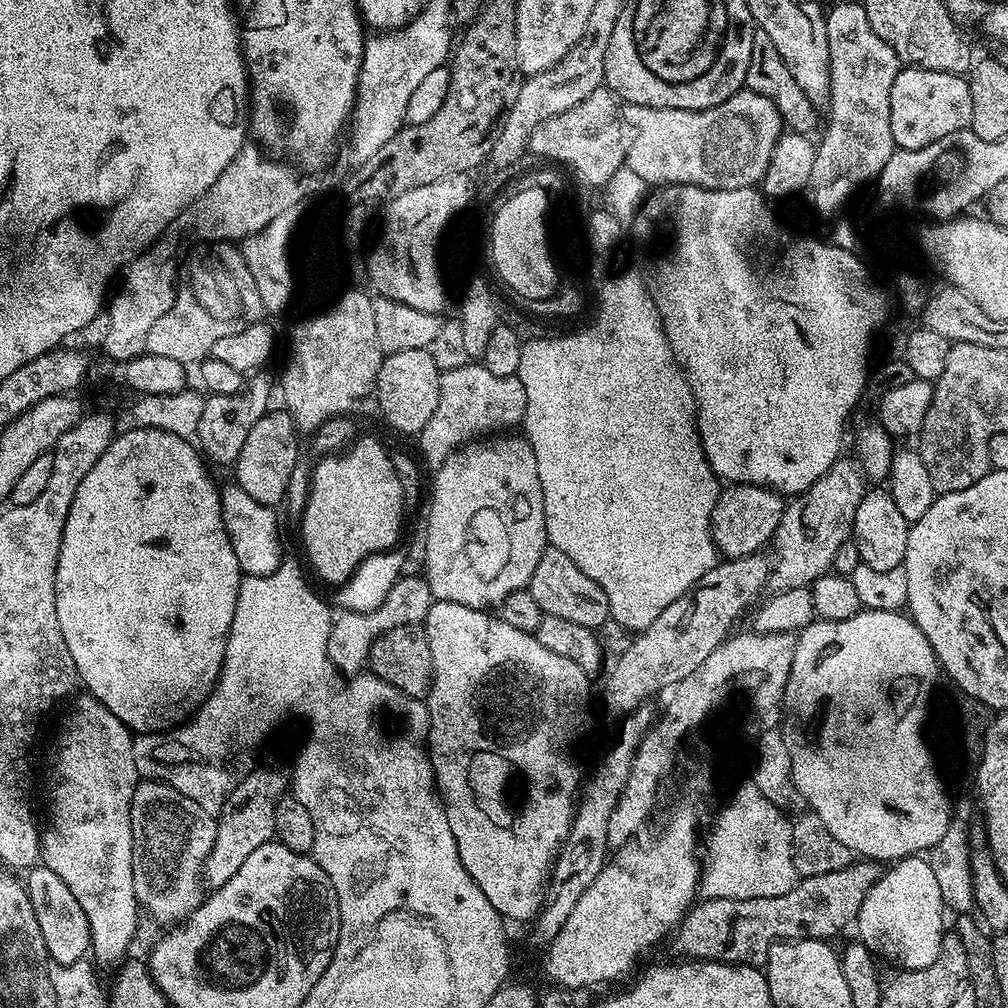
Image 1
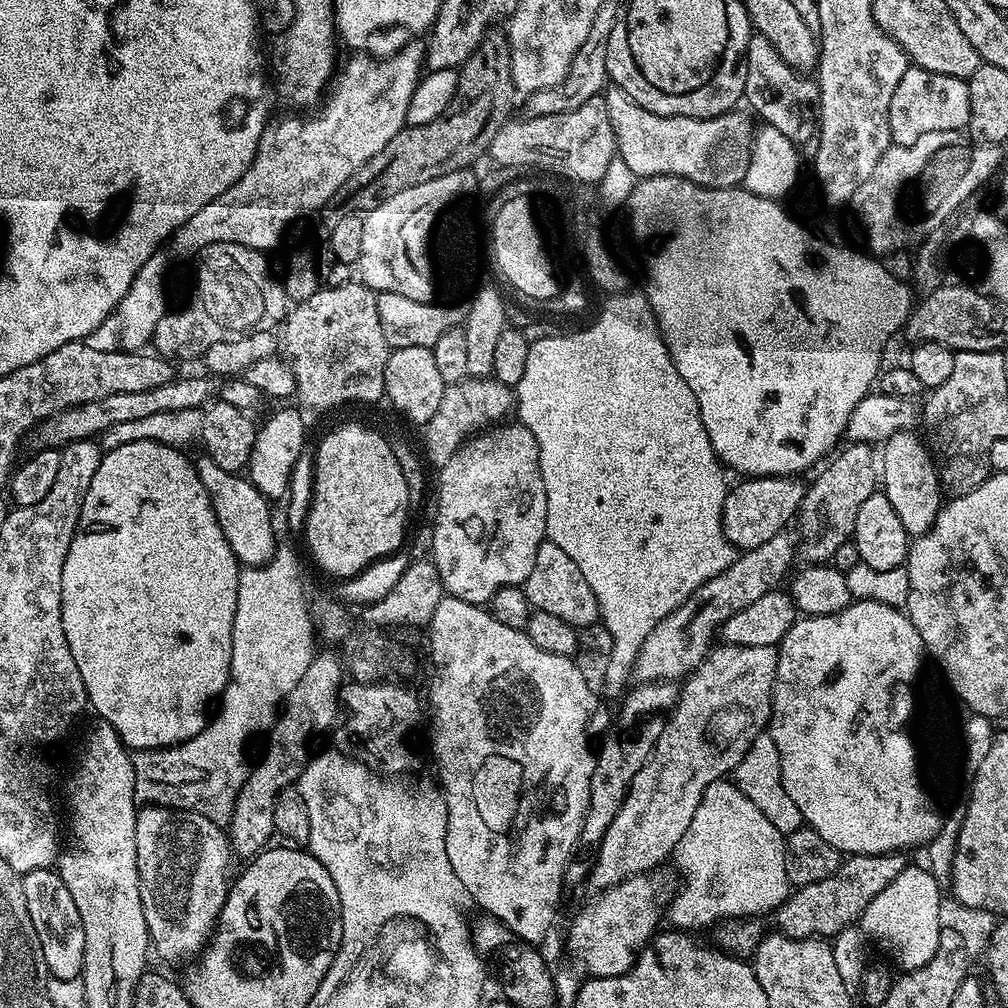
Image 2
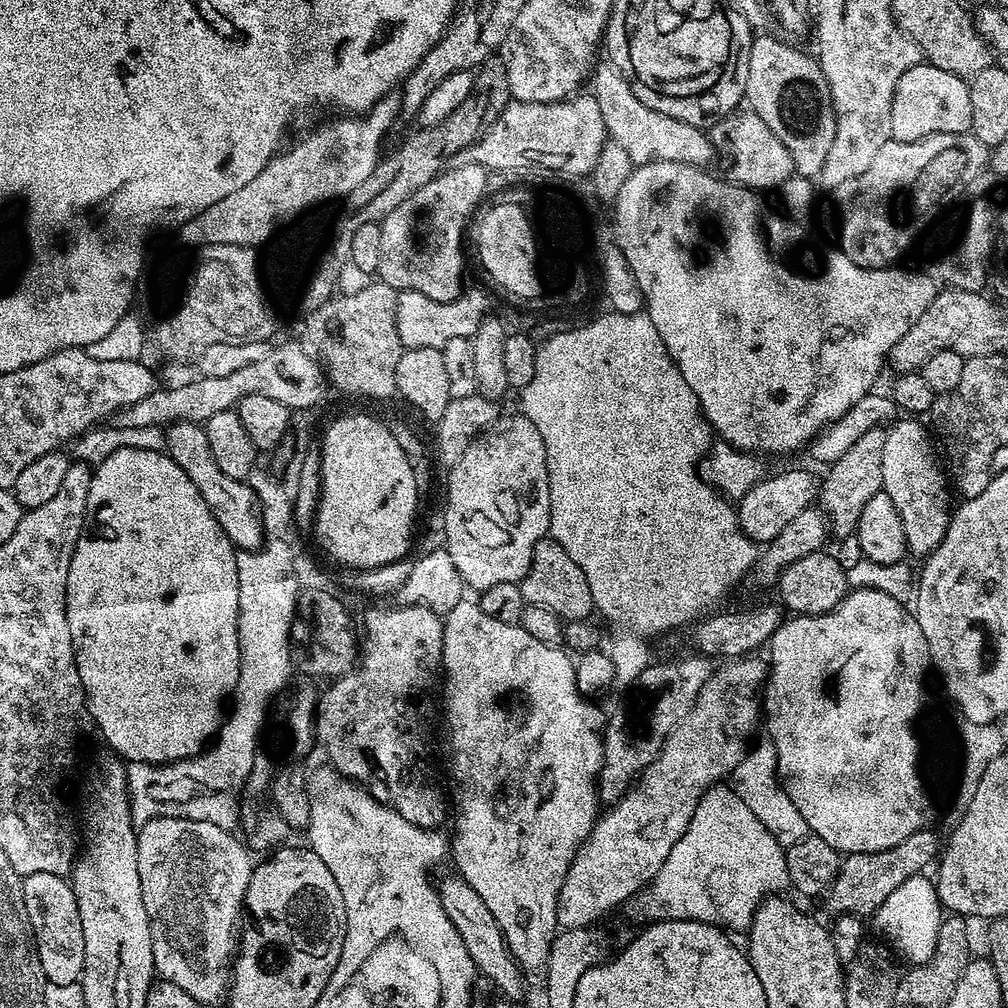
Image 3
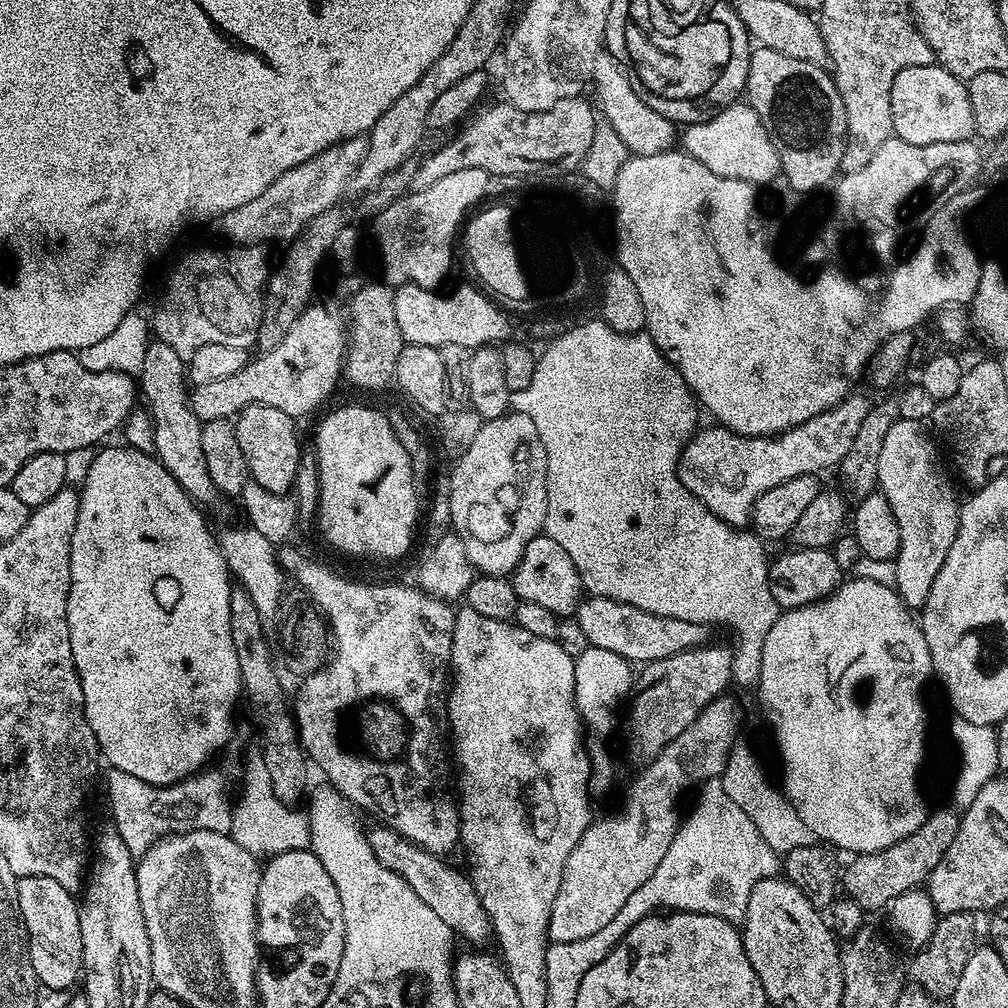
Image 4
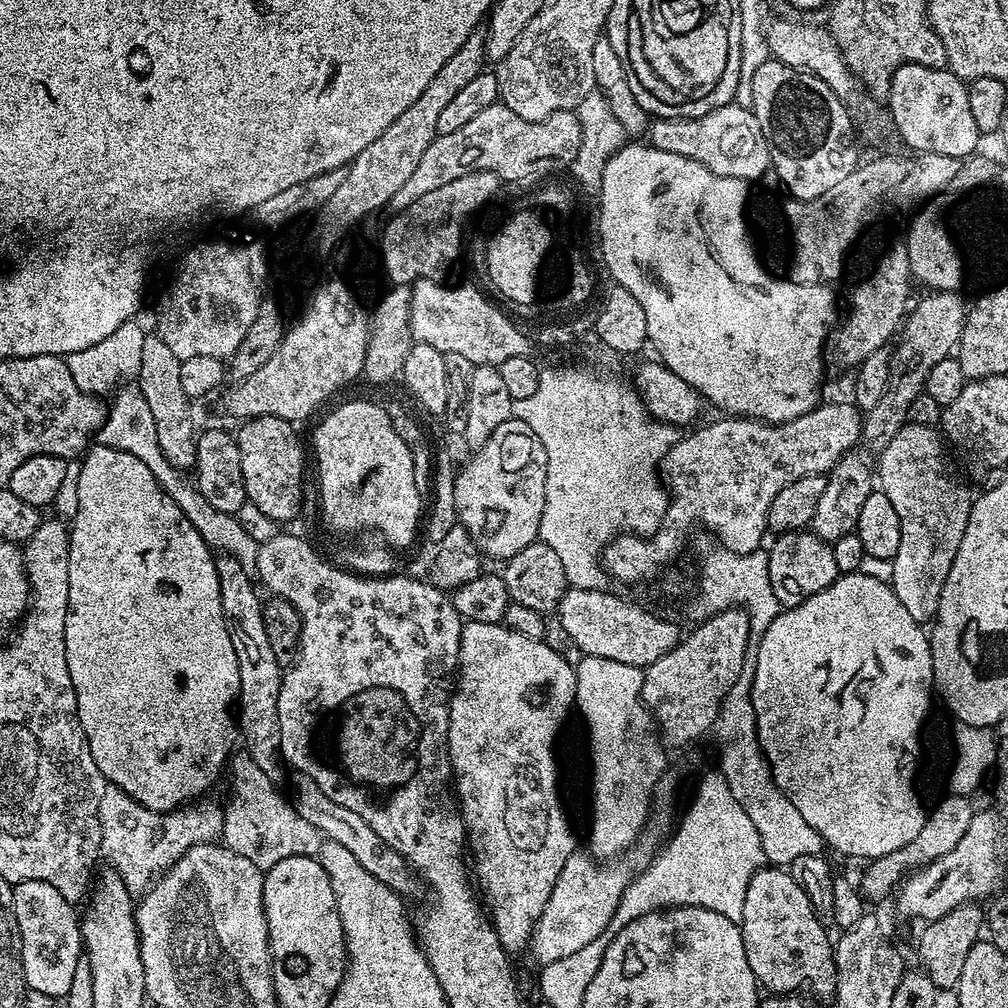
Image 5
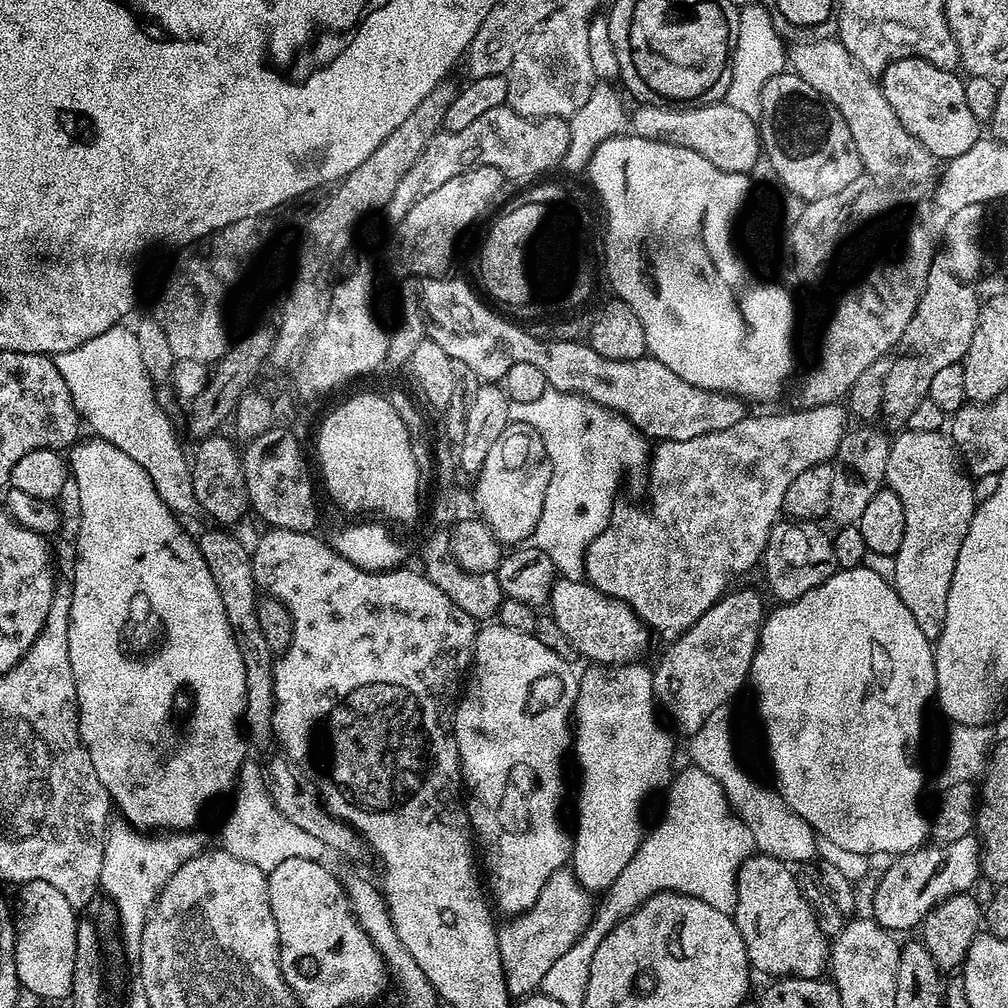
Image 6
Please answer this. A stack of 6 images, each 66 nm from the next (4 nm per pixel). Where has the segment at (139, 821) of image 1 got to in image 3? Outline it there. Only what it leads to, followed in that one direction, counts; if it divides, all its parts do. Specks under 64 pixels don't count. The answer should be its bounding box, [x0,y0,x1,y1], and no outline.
[136,814,254,1006]

